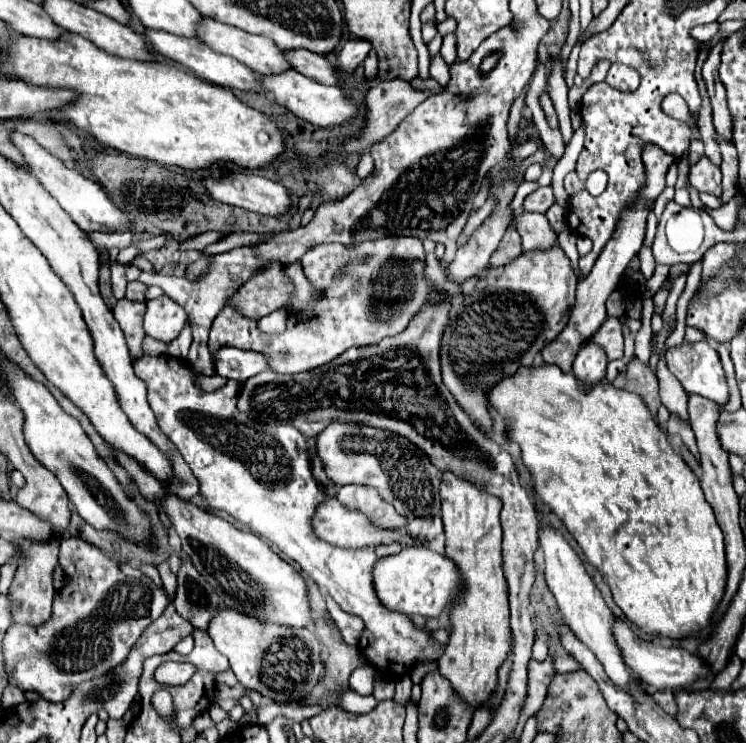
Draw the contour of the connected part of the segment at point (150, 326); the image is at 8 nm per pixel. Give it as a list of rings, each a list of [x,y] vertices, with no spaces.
[[[162,295],[146,303],[144,331],[148,337],[168,343],[182,331],[186,321],[188,321],[186,311],[178,303],[174,303],[168,295]]]

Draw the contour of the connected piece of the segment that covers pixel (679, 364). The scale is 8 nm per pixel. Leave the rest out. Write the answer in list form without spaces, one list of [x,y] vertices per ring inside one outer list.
[[[696,341],[696,343],[682,343],[678,347],[672,347],[666,351],[666,367],[672,375],[682,383],[686,393],[696,393],[706,399],[712,399],[720,405],[728,401],[728,387],[724,379],[724,371],[718,359],[716,349],[708,341]]]

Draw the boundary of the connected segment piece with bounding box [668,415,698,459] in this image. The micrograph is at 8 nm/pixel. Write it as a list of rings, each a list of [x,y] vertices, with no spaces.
[[[672,415],[670,417],[670,421],[668,421],[668,431],[674,431],[674,433],[678,433],[680,437],[682,437],[682,441],[684,441],[684,445],[696,455],[696,459],[698,459],[698,449],[696,449],[696,439],[694,439],[694,431],[692,431],[692,427],[690,427],[690,423],[688,421],[684,421],[684,419],[680,419],[678,415]]]

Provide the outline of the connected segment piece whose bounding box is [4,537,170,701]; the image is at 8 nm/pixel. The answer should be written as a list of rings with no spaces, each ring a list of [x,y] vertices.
[[[64,537],[60,543],[60,565],[68,575],[66,587],[56,591],[52,615],[46,623],[38,627],[20,625],[8,629],[4,637],[4,655],[6,655],[6,671],[12,685],[18,685],[26,691],[38,691],[48,701],[62,701],[70,695],[78,683],[84,683],[92,677],[102,677],[108,671],[120,667],[142,631],[158,619],[170,603],[170,595],[166,595],[164,585],[156,585],[150,577],[142,575],[140,579],[130,579],[120,573],[118,563],[108,559],[102,551],[88,551],[88,543],[78,537]]]

